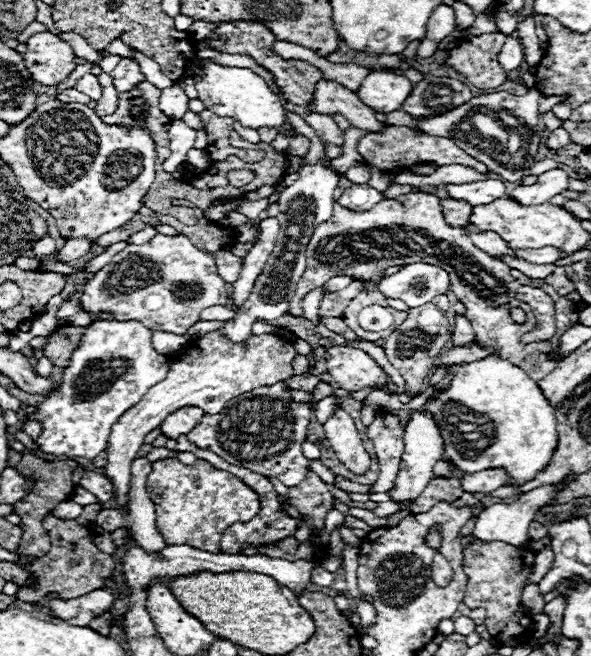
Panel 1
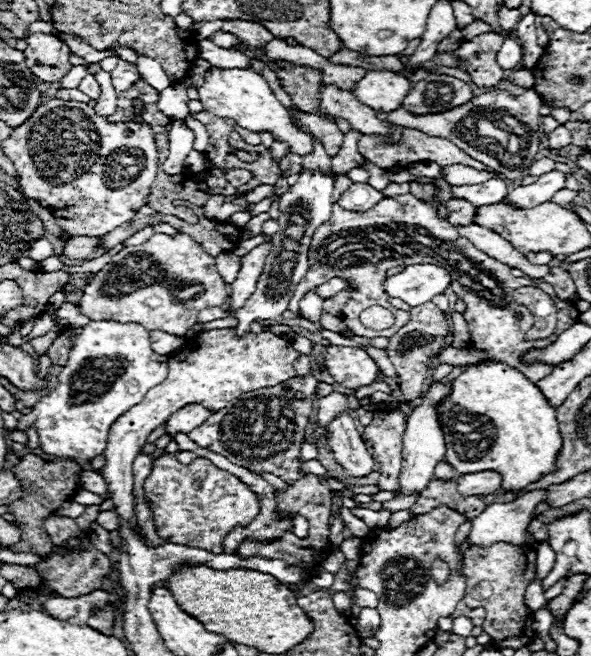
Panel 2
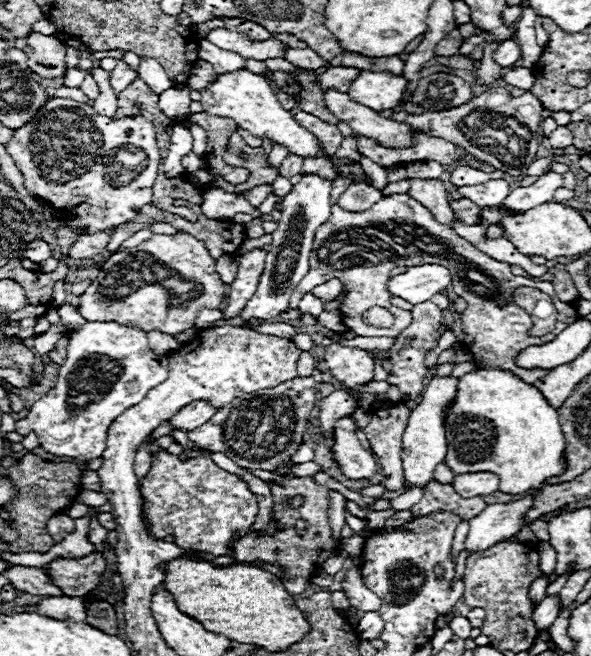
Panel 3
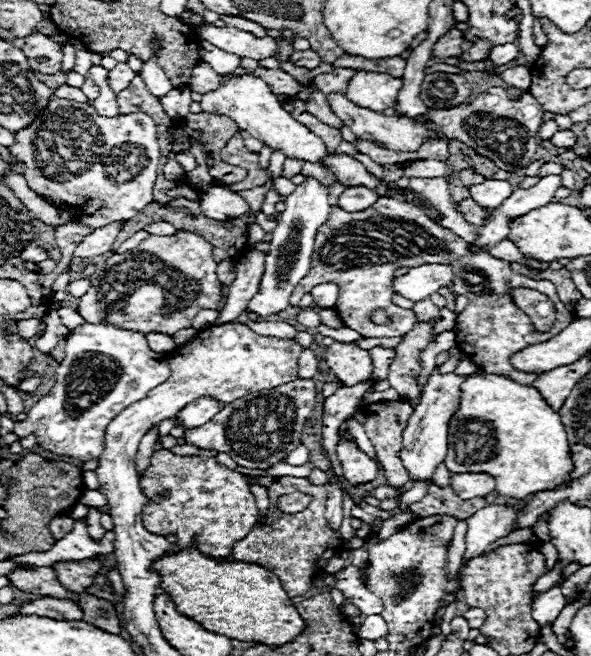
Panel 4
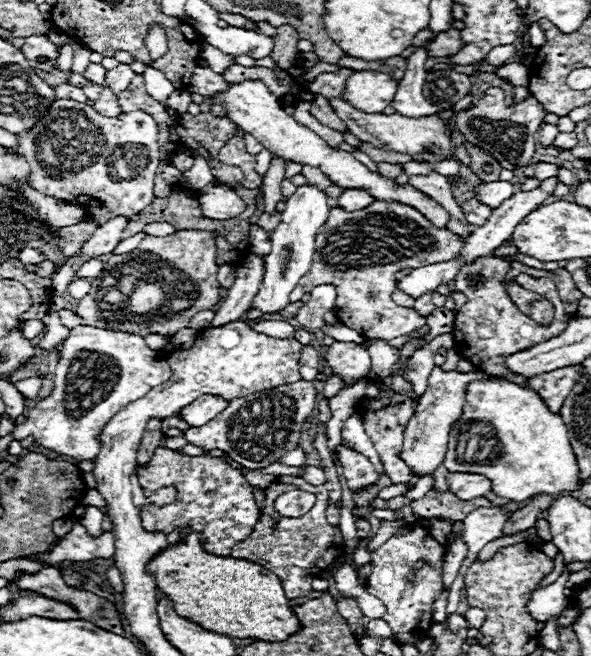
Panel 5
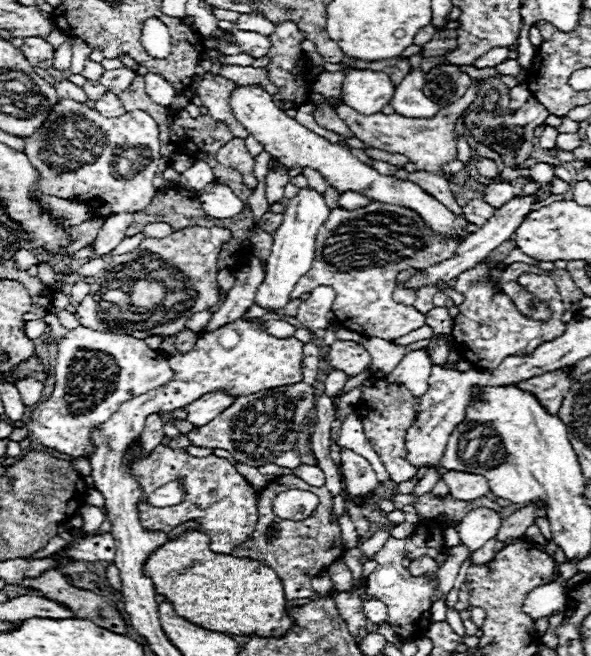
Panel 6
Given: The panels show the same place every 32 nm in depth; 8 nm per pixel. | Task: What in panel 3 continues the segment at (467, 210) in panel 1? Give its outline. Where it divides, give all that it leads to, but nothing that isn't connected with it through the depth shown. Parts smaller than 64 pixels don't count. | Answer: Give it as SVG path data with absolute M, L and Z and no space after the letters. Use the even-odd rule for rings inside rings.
M460 198L460 200L452 200L450 208L452 208L456 220L460 220L464 224L478 224L480 208L474 202L470 202L466 198Z

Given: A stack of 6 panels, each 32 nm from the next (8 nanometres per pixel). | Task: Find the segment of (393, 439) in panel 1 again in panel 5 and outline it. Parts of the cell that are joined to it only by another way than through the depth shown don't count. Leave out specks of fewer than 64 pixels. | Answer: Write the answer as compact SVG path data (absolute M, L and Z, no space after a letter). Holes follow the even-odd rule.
M396 394L394 398L378 398L378 400L362 400L362 404L374 404L374 410L370 408L362 408L362 420L364 420L364 430L368 434L368 438L372 440L382 464L384 464L384 472L390 478L392 484L406 484L412 480L412 472L410 468L404 464L404 460L400 458L402 452L402 440L404 440L404 430L408 420L414 414L414 400L402 394Z

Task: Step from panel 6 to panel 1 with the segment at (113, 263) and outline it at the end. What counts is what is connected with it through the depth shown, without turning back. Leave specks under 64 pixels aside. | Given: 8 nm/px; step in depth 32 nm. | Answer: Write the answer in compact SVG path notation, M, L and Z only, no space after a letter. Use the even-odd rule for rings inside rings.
M158 234L146 244L128 244L126 250L118 252L110 264L94 274L94 280L86 282L80 304L92 316L112 312L116 320L140 320L150 330L182 336L200 320L200 312L204 308L226 306L230 302L224 286L226 284L218 276L214 256L198 250L182 234Z

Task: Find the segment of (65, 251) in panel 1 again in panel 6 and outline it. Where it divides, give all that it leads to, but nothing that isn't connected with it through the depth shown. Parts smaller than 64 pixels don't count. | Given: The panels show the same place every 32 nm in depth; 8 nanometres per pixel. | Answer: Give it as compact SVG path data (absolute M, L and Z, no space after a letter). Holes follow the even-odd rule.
M116 214L104 222L96 238L90 242L96 256L110 254L124 238L124 230L134 222L134 214Z

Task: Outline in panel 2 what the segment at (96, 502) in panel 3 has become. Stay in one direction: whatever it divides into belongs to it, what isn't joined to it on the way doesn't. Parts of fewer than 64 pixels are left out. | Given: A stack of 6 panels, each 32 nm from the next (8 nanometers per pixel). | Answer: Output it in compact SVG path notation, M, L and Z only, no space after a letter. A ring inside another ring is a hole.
M78 490L76 494L74 494L74 498L72 498L74 502L78 502L78 504L82 504L82 506L90 506L90 504L102 504L102 498L100 496L96 496L96 494L92 494L92 492L88 492L88 490Z

